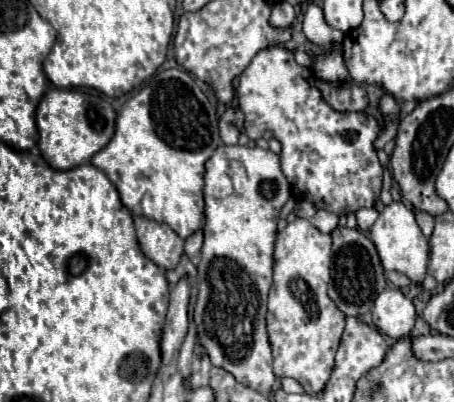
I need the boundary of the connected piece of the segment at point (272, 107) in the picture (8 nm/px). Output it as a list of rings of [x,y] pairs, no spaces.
[[[284,45],[262,49],[240,75],[236,95],[244,113],[246,135],[250,139],[258,139],[266,131],[272,131],[272,135],[280,141],[282,173],[286,175],[292,187],[292,195],[298,201],[310,201],[318,209],[326,209],[332,213],[358,211],[362,207],[374,205],[374,199],[378,199],[382,189],[382,165],[374,151],[374,139],[380,133],[376,119],[366,113],[340,113],[330,109],[316,89],[314,73],[306,67],[300,67],[294,61],[292,51],[288,51]]]

